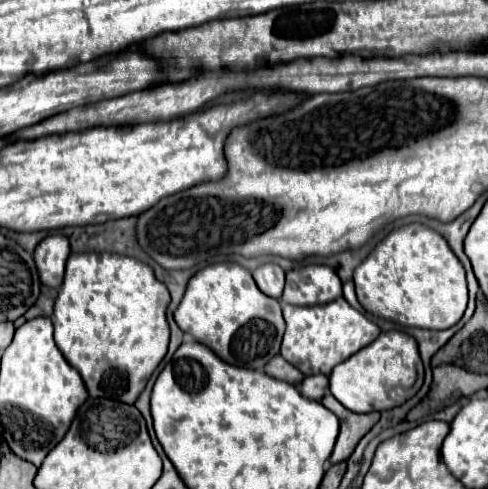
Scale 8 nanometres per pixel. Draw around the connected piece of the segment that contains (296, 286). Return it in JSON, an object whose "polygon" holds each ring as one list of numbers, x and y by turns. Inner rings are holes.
{"polygon":[[308,265,286,273,286,287,282,295,284,303,318,305,338,299,338,295,342,295,342,281,328,265]]}

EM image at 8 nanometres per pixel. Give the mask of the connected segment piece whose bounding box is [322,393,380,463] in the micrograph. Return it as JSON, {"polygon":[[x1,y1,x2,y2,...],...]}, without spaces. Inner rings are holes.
{"polygon":[[330,393,322,399,322,405,328,407,340,421,340,435,338,435,338,441,336,441,336,447,330,455,330,463,340,463,340,461,346,461,356,443,374,427,374,423,380,419,380,413,366,413,366,415,358,415,358,413,352,413,348,411,344,405,340,405]]}

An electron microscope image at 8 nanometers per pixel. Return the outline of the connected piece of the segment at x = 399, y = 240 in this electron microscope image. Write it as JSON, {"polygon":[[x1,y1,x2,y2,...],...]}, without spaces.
{"polygon":[[410,223,390,231,356,267,354,285,358,301,368,313,404,327,448,329,462,319,468,303,462,263,442,235,422,223]]}

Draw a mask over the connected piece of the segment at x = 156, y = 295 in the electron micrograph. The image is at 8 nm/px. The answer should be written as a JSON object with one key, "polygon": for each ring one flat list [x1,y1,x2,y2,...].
{"polygon":[[82,253,70,255,66,263,64,283,54,302,54,341,66,361,78,369,84,379,90,397,118,399,124,403,134,403,144,391,150,375,160,365,168,351,170,329,166,321,166,309,170,303,170,293,164,283,154,277,154,271,132,257,112,255,112,253]]}

